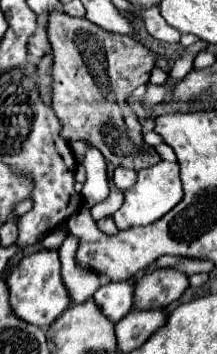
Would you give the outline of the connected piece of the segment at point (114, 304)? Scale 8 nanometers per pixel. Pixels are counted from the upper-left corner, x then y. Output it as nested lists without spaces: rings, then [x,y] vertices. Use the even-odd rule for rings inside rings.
[[[112,281],[96,291],[94,301],[100,305],[104,315],[108,315],[114,323],[118,323],[124,315],[130,313],[134,305],[134,283]]]

